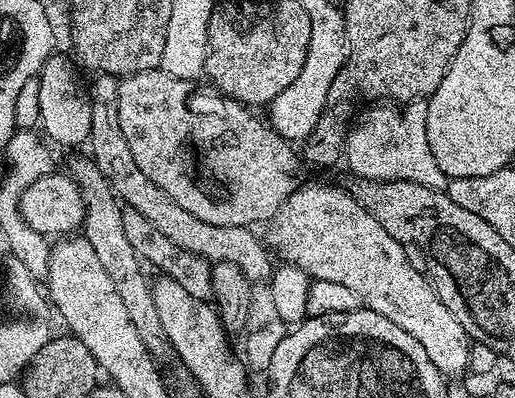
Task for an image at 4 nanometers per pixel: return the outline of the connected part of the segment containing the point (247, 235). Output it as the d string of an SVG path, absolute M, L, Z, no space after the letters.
M100 75L95 78L96 82L91 82L90 92L93 105L93 125L90 136L90 146L92 145L92 157L100 173L108 180L116 197L127 208L138 211L170 243L174 243L178 248L184 249L187 253L192 253L196 257L202 257L209 263L215 261L222 262L225 266L241 271L252 283L258 281L267 282L274 272L273 258L269 250L263 244L256 242L253 230L247 225L238 227L218 227L214 223L202 223L190 215L190 211L182 211L178 203L174 203L165 195L161 189L142 171L138 171L138 163L134 163L134 155L130 155L130 147L126 143L126 135L122 135L122 127L118 123L118 84L117 78L107 75Z

